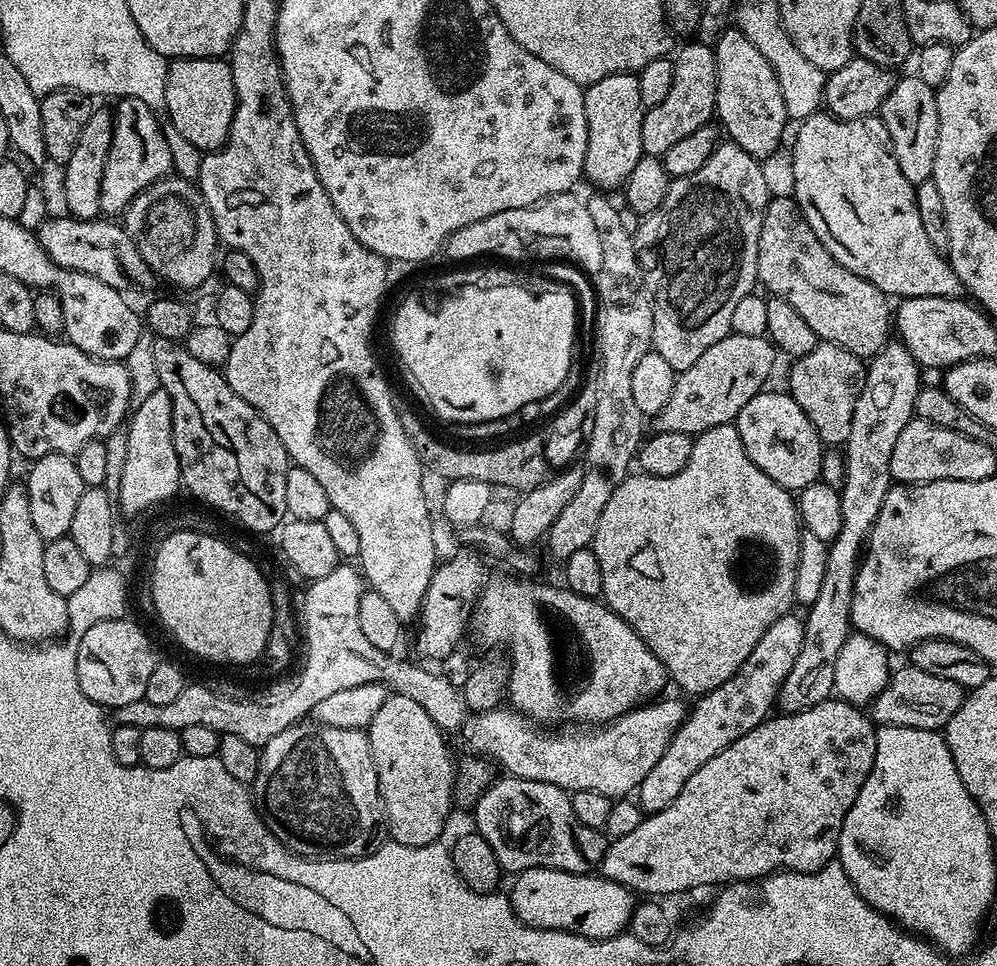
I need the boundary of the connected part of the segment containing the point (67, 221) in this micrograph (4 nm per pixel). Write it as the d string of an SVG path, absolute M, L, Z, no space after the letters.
M52 214L35 229L36 242L44 255L58 266L90 274L106 282L106 286L124 290L127 289L128 279L131 276L149 275L150 269L138 254L134 242L128 236L128 231L119 223L111 224L108 220L111 219L78 220L67 214L61 216Z

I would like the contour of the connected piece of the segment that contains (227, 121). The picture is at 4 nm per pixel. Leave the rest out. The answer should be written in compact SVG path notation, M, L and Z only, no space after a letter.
M211 56L176 58L168 65L164 108L172 128L188 144L207 154L221 148L228 140L234 122L236 91L232 66L227 59Z

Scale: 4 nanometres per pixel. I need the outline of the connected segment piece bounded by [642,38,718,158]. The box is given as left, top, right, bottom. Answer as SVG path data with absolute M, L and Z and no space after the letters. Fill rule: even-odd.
M700 38L681 44L684 45L677 50L676 56L674 52L672 60L674 82L670 86L670 95L663 102L658 102L658 106L647 109L642 118L642 146L645 156L663 158L670 146L682 142L682 138L687 138L689 134L694 134L694 130L709 123L716 110L718 70L715 47L705 44ZM692 42L693 44L688 44Z

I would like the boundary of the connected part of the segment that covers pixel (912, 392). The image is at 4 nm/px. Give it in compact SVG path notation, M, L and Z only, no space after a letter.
M899 342L884 345L877 356L867 361L864 373L864 385L858 394L858 402L854 402L854 419L850 422L850 438L843 445L844 452L844 485L839 485L840 501L842 502L842 530L838 530L838 538L828 545L826 558L826 575L822 577L822 590L818 590L818 598L807 605L808 616L803 617L804 637L802 650L798 650L798 658L794 661L794 670L786 674L786 682L782 682L780 693L776 695L776 704L781 713L801 712L810 706L818 706L818 702L829 699L834 692L834 662L838 662L838 654L842 650L842 642L853 631L852 627L852 595L856 570L860 567L862 553L866 547L868 535L872 533L874 522L882 510L882 502L894 481L890 474L890 454L894 454L894 442L898 442L898 434L902 434L902 426L914 419L914 398L918 398L918 390L922 386L922 369L916 360Z

